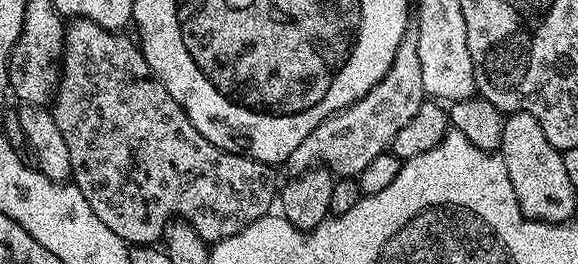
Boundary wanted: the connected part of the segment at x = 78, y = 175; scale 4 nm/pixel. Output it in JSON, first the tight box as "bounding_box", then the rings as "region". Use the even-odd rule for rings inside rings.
{"bounding_box":[50,18,278,246],"region":[[[74,18],[67,23],[64,32],[64,56],[60,63],[60,82],[56,86],[56,96],[50,103],[50,109],[54,116],[54,124],[58,124],[62,136],[66,139],[66,149],[70,152],[70,164],[72,165],[71,181],[80,189],[82,196],[86,196],[86,201],[90,208],[94,208],[94,213],[98,215],[98,220],[110,228],[117,236],[122,236],[122,240],[132,246],[146,246],[156,244],[164,237],[164,230],[169,222],[180,219],[189,222],[202,236],[202,240],[209,244],[221,242],[223,238],[234,236],[242,228],[254,224],[254,220],[263,218],[265,214],[273,209],[278,198],[278,181],[271,165],[266,162],[256,162],[252,158],[246,158],[243,154],[232,154],[228,150],[219,150],[186,116],[186,112],[166,92],[164,85],[152,75],[150,64],[146,64],[146,56],[143,49],[135,41],[131,42],[127,38],[127,33],[107,30],[98,24],[94,24],[85,18]]]}

